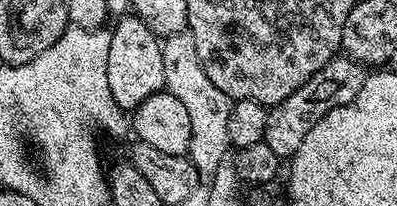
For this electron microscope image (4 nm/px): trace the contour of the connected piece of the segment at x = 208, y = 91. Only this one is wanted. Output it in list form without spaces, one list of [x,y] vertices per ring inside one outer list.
[[[187,30],[168,36],[162,40],[162,57],[164,58],[165,91],[172,93],[188,109],[188,118],[192,121],[192,138],[188,159],[193,162],[199,177],[211,178],[222,160],[227,159],[232,145],[228,138],[228,114],[231,99],[224,90],[212,86],[212,78],[204,74],[204,66],[200,62],[200,54],[196,54],[196,42],[192,42],[192,34]]]

